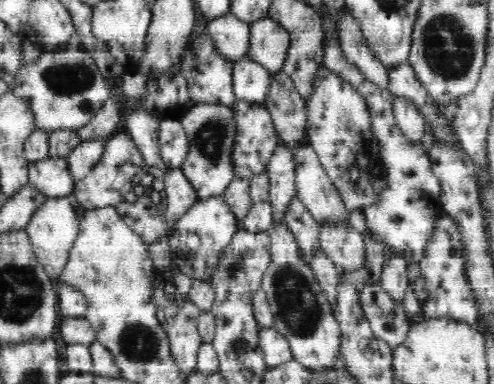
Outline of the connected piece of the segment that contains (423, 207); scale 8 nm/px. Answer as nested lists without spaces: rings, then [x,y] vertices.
[[[323,32],[323,50],[317,57],[320,64],[364,97],[371,118],[371,133],[380,143],[380,156],[386,167],[387,185],[380,191],[378,202],[359,208],[366,219],[368,230],[376,233],[386,245],[394,247],[396,255],[419,263],[424,257],[428,242],[432,240],[434,224],[443,212],[440,202],[442,196],[440,180],[432,172],[429,156],[421,144],[408,145],[407,138],[398,128],[393,113],[392,93],[378,88],[351,64],[344,56],[338,39],[333,38],[333,34]]]

